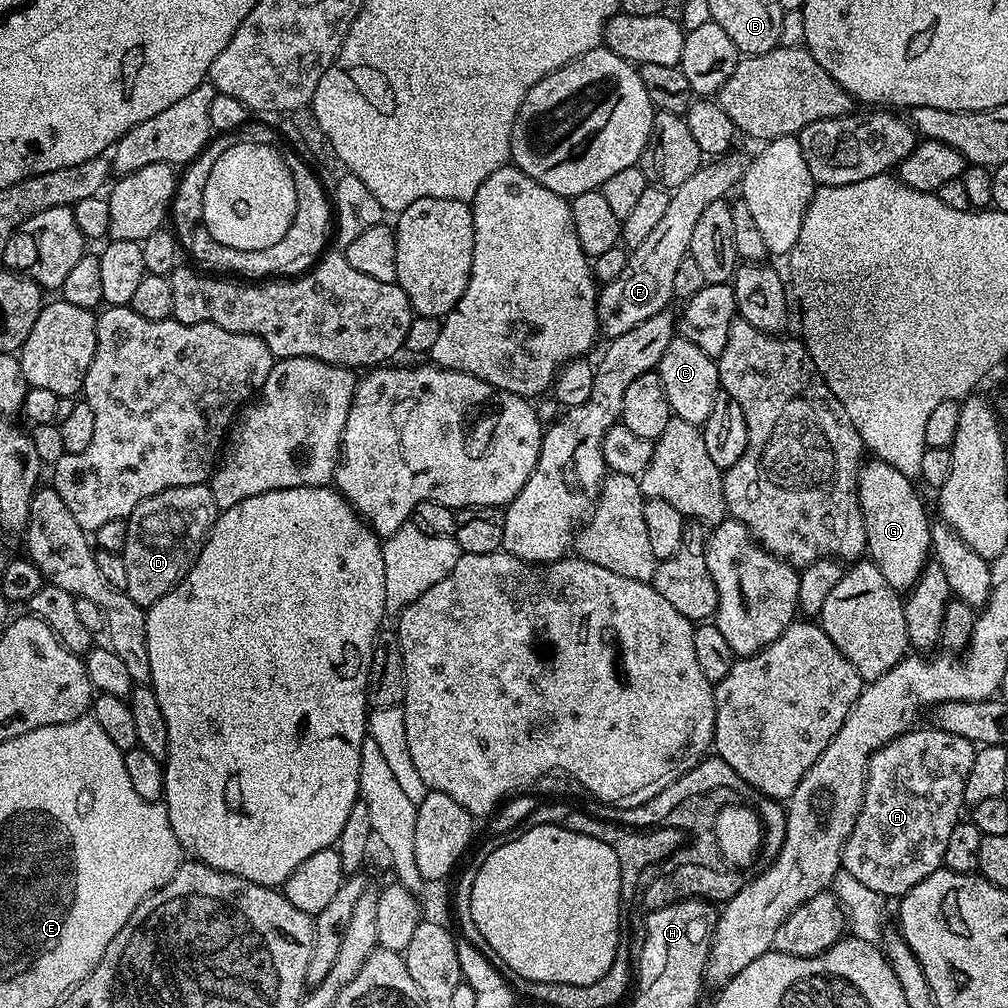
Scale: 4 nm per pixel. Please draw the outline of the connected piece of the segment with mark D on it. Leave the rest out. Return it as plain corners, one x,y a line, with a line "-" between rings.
207,483
195,484
194,486
178,486
170,490
162,490
146,502
142,502
127,517
128,533
126,534
126,546
123,550
124,561
126,562
126,592
138,606
145,610
152,607
158,598
162,598
178,581
191,570
208,534
212,530
212,523
215,522
218,509
214,502
214,494

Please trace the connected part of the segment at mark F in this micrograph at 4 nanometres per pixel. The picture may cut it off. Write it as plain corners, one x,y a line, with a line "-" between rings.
736,151
701,163
698,171
690,174
682,186
671,189
670,206
666,206
666,215
658,221
658,227
642,241
642,246
628,252
626,270
622,270
614,282
599,289
596,317
605,337
626,334
626,330
634,330
638,322
646,322
646,318
665,311
671,305
668,303
673,303
674,274
682,258
690,255
688,247
690,238
694,238
694,222
698,222
710,202
724,200
727,192
735,189
746,174
749,157

